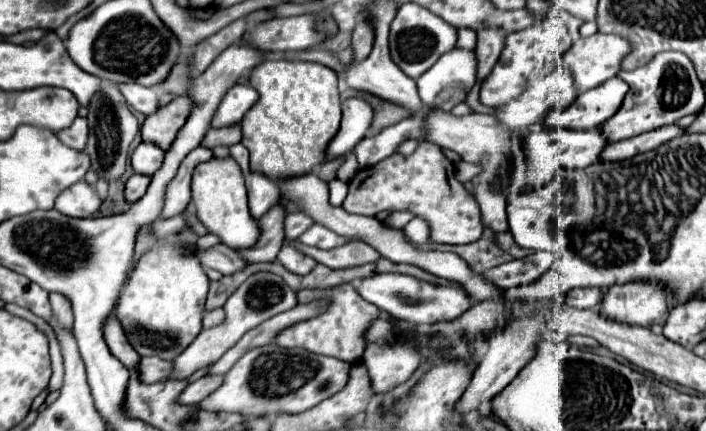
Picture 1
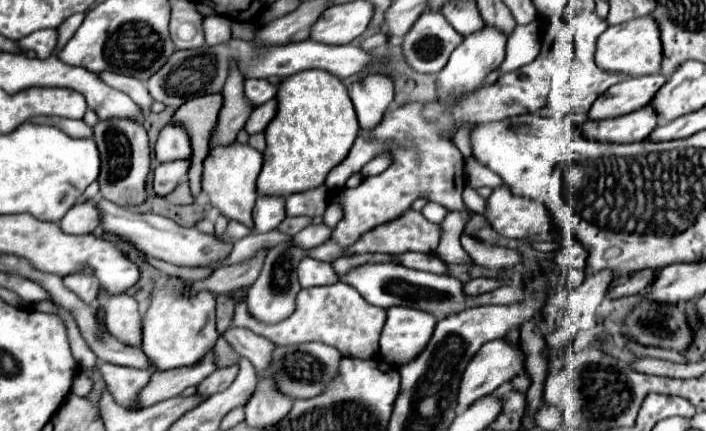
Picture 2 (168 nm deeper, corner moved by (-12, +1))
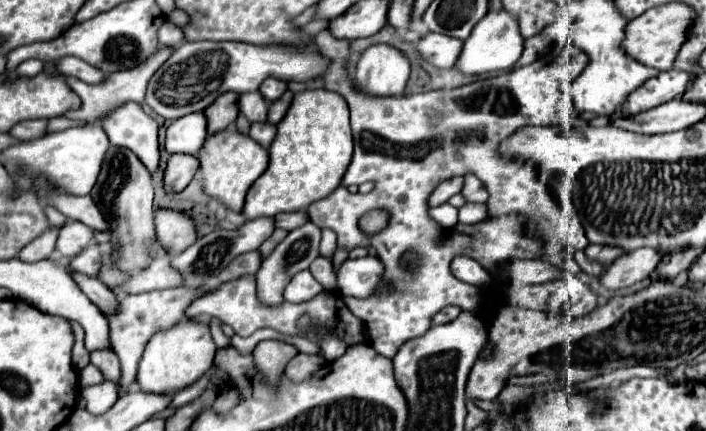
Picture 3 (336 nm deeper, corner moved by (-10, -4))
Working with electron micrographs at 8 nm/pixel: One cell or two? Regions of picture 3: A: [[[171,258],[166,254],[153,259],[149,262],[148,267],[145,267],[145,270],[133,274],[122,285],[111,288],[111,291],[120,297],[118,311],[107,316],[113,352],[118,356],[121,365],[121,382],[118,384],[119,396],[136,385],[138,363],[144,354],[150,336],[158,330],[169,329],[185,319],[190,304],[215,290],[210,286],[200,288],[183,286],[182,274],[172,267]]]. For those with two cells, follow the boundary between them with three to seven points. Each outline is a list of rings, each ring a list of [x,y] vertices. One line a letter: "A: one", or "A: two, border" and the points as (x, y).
A: two, border (182, 286), (126, 293), (120, 297)

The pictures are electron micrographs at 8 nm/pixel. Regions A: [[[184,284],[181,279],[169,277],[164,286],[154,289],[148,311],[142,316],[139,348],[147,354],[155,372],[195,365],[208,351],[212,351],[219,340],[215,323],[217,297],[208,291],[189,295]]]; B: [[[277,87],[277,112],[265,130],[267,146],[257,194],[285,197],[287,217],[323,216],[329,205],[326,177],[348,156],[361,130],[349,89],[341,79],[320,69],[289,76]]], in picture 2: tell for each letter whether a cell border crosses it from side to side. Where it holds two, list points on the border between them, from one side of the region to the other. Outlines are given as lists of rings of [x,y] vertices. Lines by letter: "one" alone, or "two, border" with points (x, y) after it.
A: one
B: two, border (324, 185), (291, 193), (285, 197)

